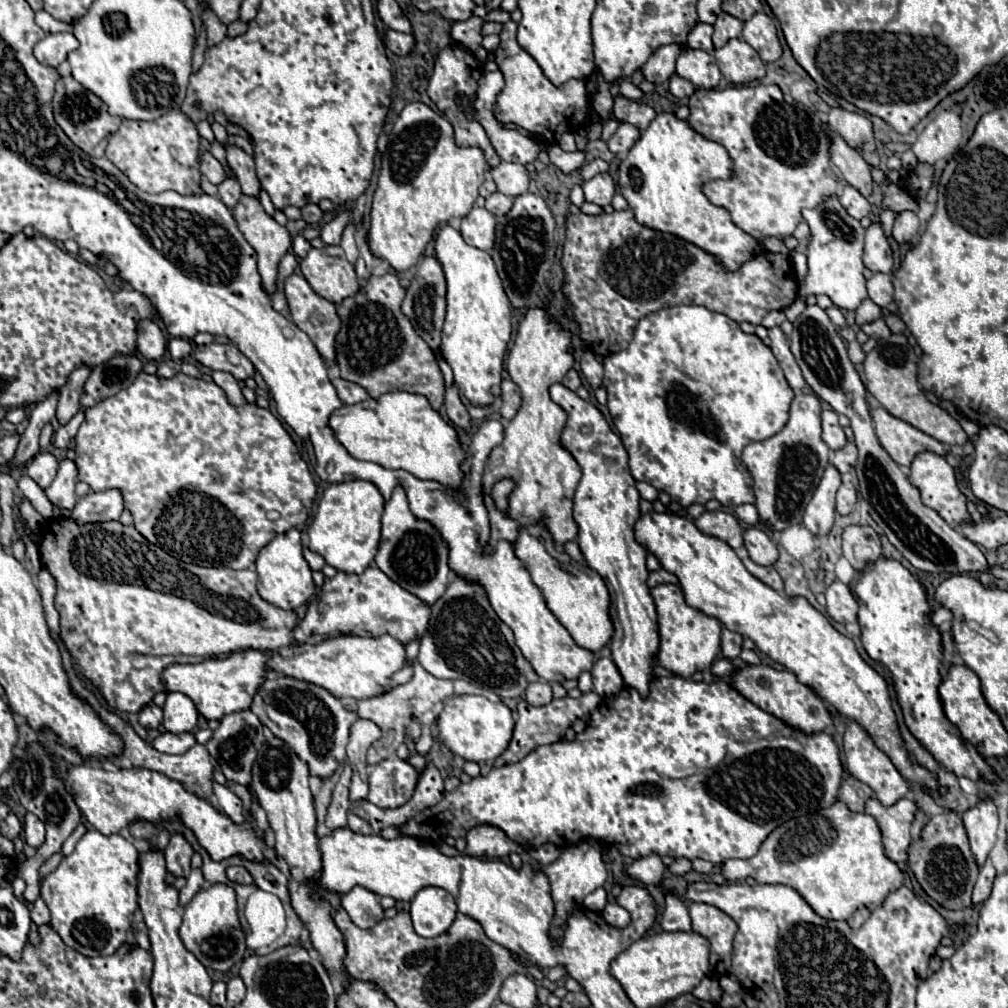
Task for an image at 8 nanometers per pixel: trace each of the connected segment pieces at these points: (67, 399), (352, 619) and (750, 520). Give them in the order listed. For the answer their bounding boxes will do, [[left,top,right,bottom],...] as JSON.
[[57,364,91,424],[293,566,429,644],[735,504,773,530]]

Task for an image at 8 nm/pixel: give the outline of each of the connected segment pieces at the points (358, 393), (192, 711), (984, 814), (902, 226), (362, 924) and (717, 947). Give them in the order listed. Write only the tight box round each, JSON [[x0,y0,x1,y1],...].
[[331,378,369,404],[163,692,197,732],[963,798,999,866],[893,212,921,244],[341,886,383,928],[689,902,737,976]]

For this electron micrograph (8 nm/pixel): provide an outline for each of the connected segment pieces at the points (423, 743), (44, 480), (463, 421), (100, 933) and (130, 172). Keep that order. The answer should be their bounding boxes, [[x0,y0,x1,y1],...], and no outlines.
[[415,730,433,756],[27,452,57,488],[445,386,471,430],[41,830,139,958],[105,108,203,196]]

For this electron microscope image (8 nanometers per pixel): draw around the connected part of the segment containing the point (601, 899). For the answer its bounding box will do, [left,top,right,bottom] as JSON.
[583,888,607,912]

